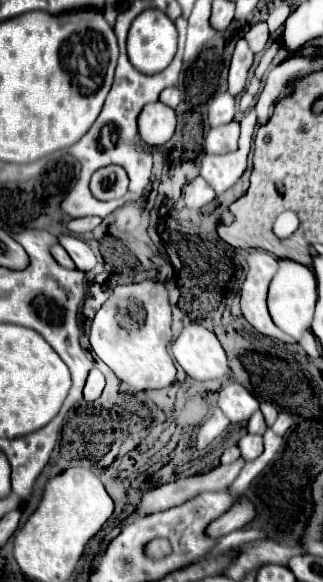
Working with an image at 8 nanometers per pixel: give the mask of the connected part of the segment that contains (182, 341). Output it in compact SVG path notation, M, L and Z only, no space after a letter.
M197 322L183 326L171 352L183 370L195 380L213 380L229 372L227 354L219 338Z

